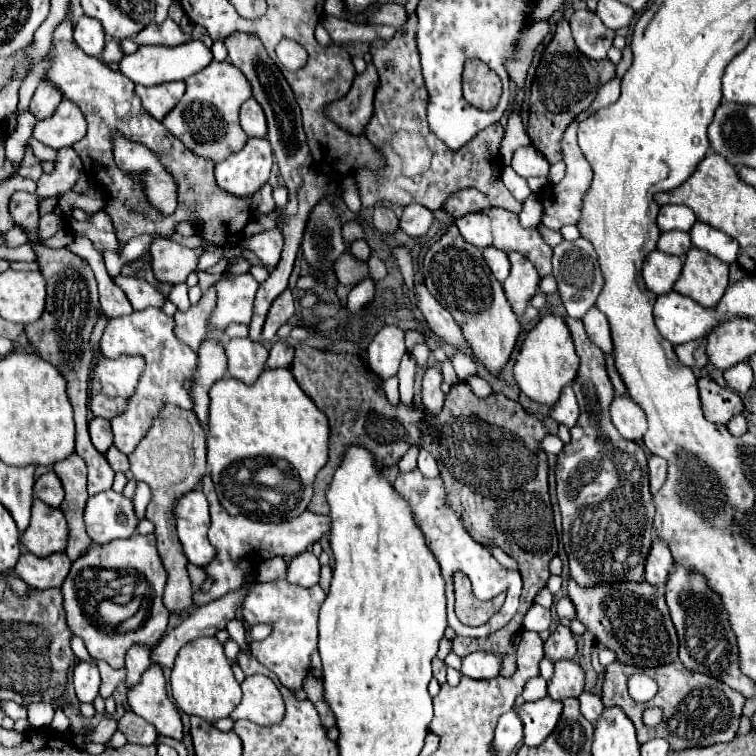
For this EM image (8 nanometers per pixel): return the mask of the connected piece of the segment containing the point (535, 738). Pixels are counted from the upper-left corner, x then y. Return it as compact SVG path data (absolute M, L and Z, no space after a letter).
M544 697L534 703L524 703L518 707L518 713L524 723L524 745L538 747L556 729L562 713L562 703Z

